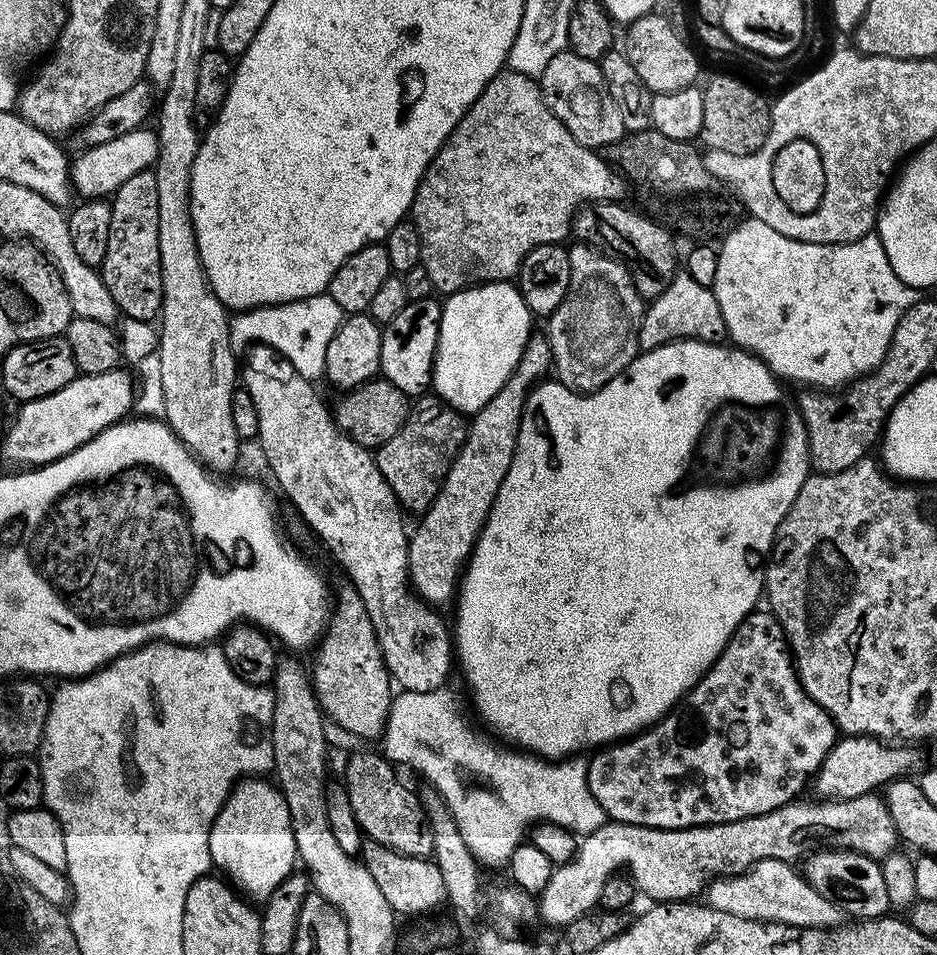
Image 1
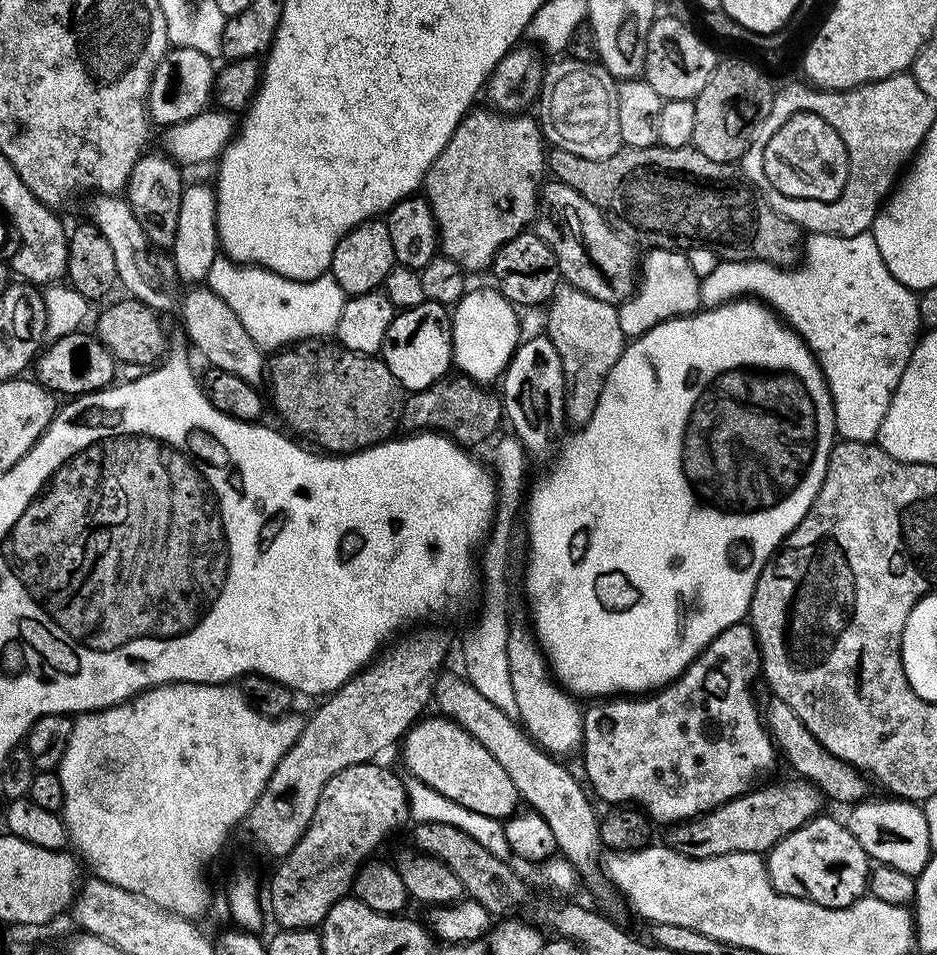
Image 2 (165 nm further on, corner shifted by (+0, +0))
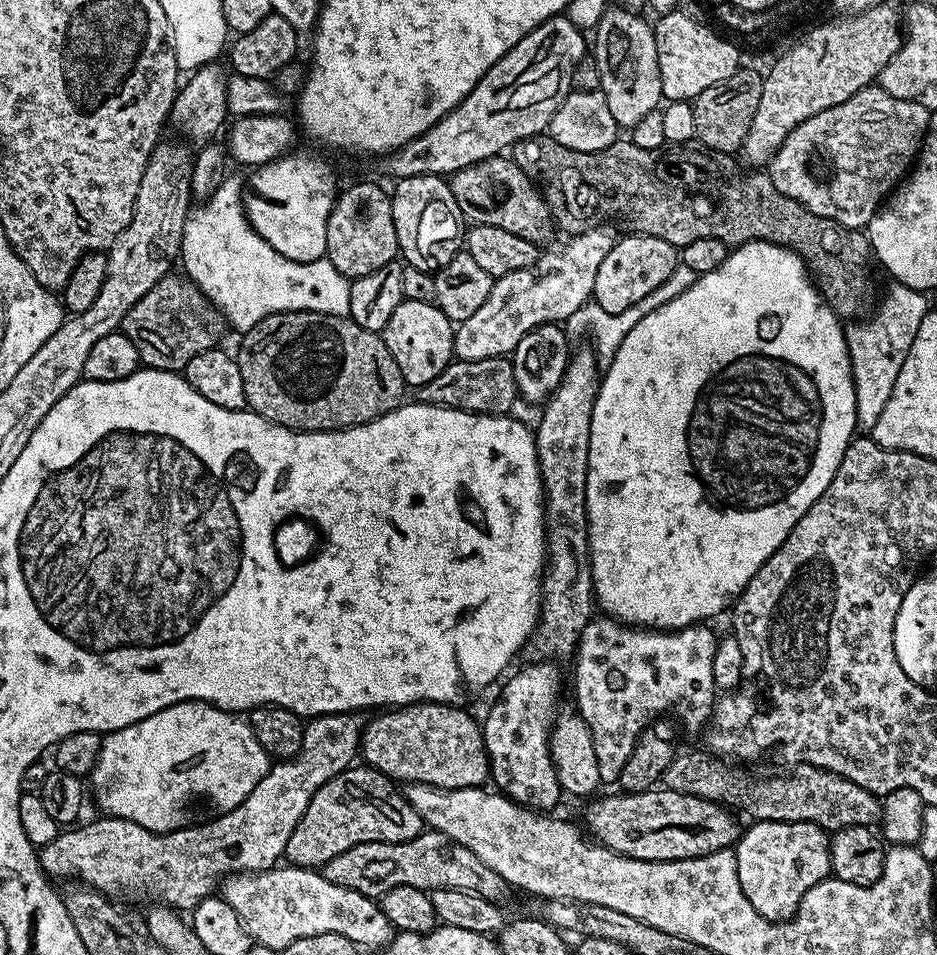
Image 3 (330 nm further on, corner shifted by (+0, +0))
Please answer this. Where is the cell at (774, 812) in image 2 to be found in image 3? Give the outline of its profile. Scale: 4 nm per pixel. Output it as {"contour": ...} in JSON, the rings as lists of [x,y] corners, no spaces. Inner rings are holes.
{"contour":[[[663,786],[646,792],[617,795],[593,799],[584,820],[595,843],[623,856],[646,862],[689,860],[732,848],[740,838],[742,824],[732,817],[735,815],[725,805],[715,804],[712,800],[688,792],[678,794]]]}

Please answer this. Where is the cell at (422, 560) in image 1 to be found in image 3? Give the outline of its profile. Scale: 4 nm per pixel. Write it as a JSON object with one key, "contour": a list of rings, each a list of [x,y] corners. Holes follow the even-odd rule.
{"contour":[[[339,712],[325,716],[311,717],[304,725],[302,750],[289,760],[273,763],[268,773],[250,790],[248,797],[238,806],[221,811],[217,820],[208,820],[205,824],[196,824],[175,828],[173,832],[151,832],[146,826],[138,826],[138,822],[101,815],[100,820],[92,820],[89,824],[69,827],[54,838],[54,842],[43,845],[38,855],[45,876],[53,881],[79,882],[97,888],[109,898],[116,898],[120,891],[137,892],[140,896],[157,896],[157,901],[177,910],[191,910],[202,902],[202,898],[213,895],[217,891],[218,882],[237,872],[265,872],[281,863],[286,842],[290,842],[290,834],[294,834],[294,826],[306,814],[306,806],[310,806],[310,798],[330,778],[334,778],[342,770],[353,767],[360,751],[360,739],[364,733],[365,717],[360,712]]]}

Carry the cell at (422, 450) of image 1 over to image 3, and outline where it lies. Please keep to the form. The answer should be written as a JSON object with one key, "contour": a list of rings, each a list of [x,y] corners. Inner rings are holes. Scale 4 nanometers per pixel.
{"contour":[[[495,356],[485,360],[453,359],[451,364],[422,387],[415,389],[415,399],[421,404],[441,404],[444,408],[457,408],[463,412],[477,412],[483,416],[506,416],[518,393],[514,382],[514,366],[508,356]]]}

